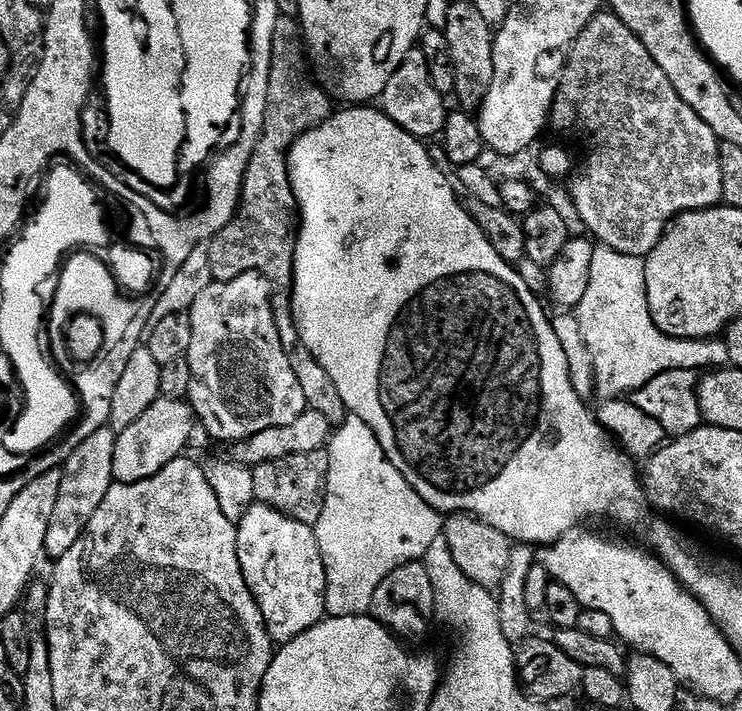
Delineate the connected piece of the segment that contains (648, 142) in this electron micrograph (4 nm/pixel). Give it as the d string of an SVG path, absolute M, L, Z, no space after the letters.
M611 10L597 12L578 34L560 72L550 124L560 132L576 131L584 143L584 157L578 160L567 181L568 192L581 222L603 247L646 258L677 216L717 207L724 199L721 141L696 111L682 102L662 66L650 58L650 50Z

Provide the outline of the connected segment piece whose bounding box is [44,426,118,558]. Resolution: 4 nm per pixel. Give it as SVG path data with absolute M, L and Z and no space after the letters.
M111 426L94 430L70 458L62 464L62 486L58 486L58 502L54 502L54 514L50 514L50 527L46 530L44 551L52 558L59 558L66 554L66 550L74 547L74 542L82 538L90 518L102 506L102 498L106 498L106 490L114 483L114 446L117 431Z

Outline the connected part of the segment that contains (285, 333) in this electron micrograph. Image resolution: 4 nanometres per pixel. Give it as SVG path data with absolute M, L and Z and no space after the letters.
M282 16L274 26L272 53L270 54L270 82L268 83L268 105L264 115L264 125L260 131L258 142L254 146L254 154L244 171L244 180L240 184L240 198L231 213L230 219L211 237L209 258L220 262L223 256L232 256L233 273L261 272L273 286L272 313L274 322L280 331L282 346L290 358L290 366L294 366L294 374L298 374L298 383L302 386L302 394L306 394L309 409L327 418L329 425L339 426L346 419L346 409L342 402L342 394L338 394L338 386L334 386L334 378L326 374L326 370L316 361L314 354L306 350L292 313L292 263L296 257L296 238L298 235L298 209L296 195L288 177L288 155L302 133L316 127L327 120L334 111L334 101L316 82L316 77L309 65L308 54L304 46L304 38L300 31L299 19L295 16Z

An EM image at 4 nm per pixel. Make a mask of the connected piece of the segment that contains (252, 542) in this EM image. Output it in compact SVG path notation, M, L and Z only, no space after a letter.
M257 502L250 510L246 510L246 514L238 522L236 537L238 560L242 566L244 581L250 594L254 594L256 605L273 642L280 646L286 645L298 638L298 634L310 630L325 619L324 592L328 588L328 579L313 525L298 522L270 506Z

